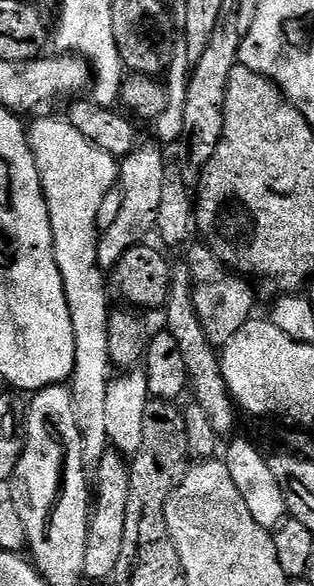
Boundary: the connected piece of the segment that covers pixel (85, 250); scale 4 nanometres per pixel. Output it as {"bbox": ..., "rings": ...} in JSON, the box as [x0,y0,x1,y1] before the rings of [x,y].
{"bbox":[27,117,119,464],"rings":[[[57,117],[33,118],[28,123],[27,133],[35,156],[35,164],[39,168],[39,180],[45,193],[45,203],[51,220],[55,264],[59,268],[59,276],[67,296],[71,328],[75,332],[75,364],[71,379],[71,389],[75,400],[75,418],[79,420],[81,437],[85,440],[86,463],[96,464],[111,446],[106,427],[106,397],[111,381],[111,373],[109,374],[111,361],[108,350],[111,307],[109,308],[109,294],[105,291],[107,274],[101,269],[97,259],[99,237],[97,217],[99,207],[103,205],[103,196],[107,196],[107,192],[111,192],[118,185],[119,162],[107,152],[95,148],[95,144],[91,144],[91,140],[87,140],[87,136],[83,136],[83,132],[79,132],[79,128],[75,128],[64,117]]]}

